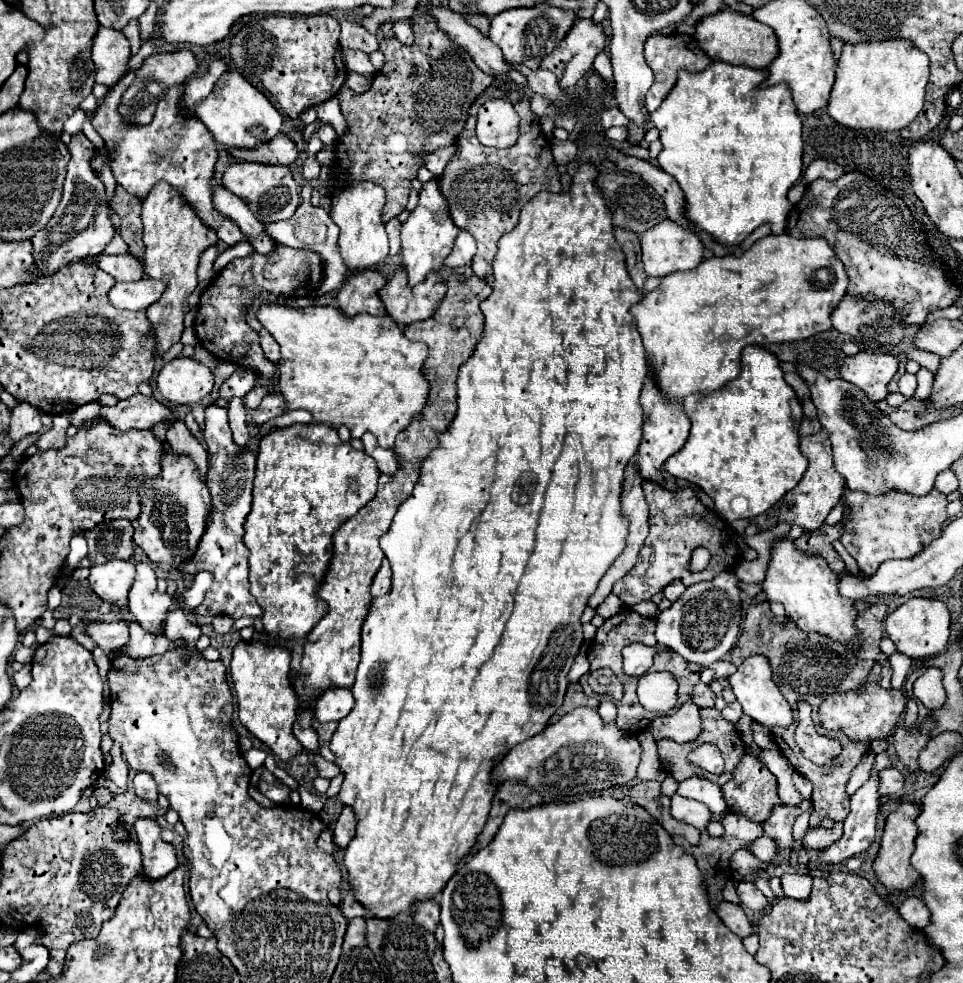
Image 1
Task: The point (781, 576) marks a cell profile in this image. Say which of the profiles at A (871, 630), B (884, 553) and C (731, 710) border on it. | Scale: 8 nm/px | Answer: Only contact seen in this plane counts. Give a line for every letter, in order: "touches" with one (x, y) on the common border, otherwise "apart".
A: touches (825, 634)
B: apart
C: apart

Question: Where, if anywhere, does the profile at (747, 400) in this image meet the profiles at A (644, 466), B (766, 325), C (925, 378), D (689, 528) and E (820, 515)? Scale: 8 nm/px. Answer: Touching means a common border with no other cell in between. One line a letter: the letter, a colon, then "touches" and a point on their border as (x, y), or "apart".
A: touches (683, 444)
B: touches (730, 379)
C: apart
D: touches (721, 516)
E: touches (803, 472)

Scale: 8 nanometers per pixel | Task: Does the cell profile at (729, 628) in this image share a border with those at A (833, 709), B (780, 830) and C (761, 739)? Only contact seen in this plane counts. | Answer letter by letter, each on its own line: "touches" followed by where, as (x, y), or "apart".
A: apart
B: apart
C: apart

